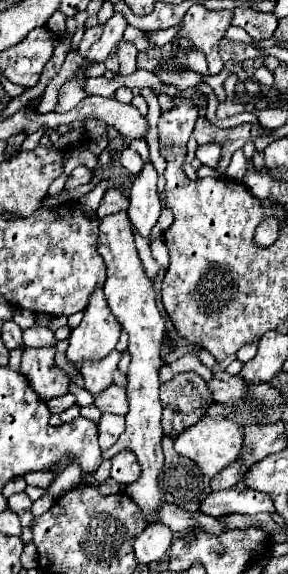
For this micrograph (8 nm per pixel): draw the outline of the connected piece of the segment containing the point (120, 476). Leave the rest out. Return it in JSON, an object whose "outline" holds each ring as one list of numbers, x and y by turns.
{"outline":[[122,451,112,457,112,471,110,477,122,485,130,485,138,481,142,469,138,465,138,459,134,457,132,451]]}

